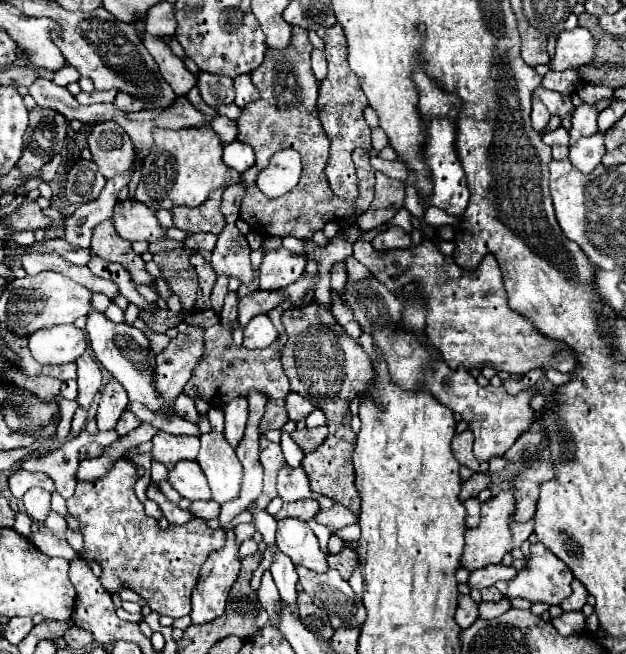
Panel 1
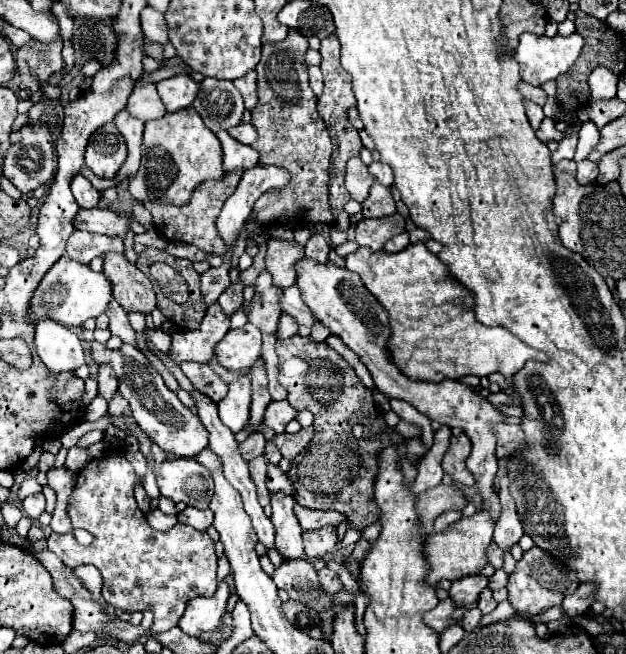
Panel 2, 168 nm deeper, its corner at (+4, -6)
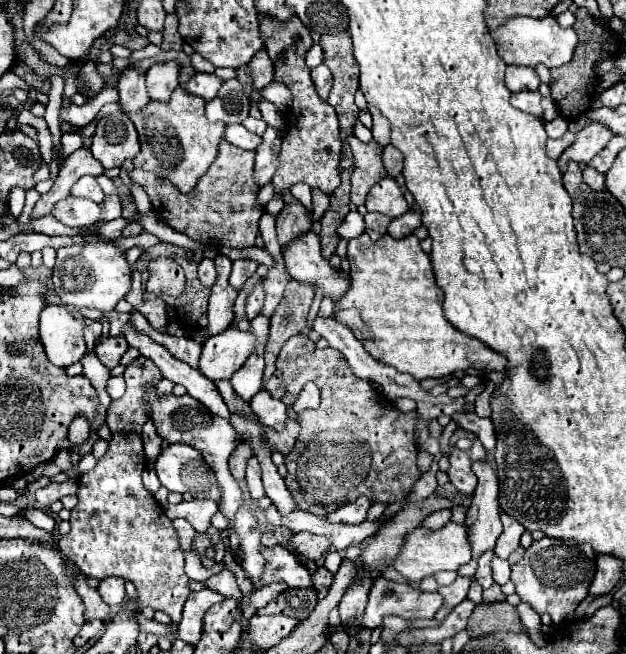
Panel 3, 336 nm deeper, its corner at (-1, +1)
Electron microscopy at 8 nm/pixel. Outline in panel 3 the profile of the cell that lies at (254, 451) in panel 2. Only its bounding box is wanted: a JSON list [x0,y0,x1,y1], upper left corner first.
[230,444,252,480]

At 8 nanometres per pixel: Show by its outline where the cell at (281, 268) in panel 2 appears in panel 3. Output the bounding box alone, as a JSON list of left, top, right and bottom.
[276,200,312,244]

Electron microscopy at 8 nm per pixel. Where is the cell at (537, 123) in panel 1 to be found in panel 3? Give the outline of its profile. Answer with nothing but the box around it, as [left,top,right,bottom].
[510,90,542,116]

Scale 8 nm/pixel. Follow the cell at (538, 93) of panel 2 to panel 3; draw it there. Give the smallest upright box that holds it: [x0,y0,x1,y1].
[506,66,540,92]

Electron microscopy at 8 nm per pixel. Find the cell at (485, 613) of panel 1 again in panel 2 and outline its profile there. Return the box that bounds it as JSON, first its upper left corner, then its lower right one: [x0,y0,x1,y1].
[463,609,483,633]

